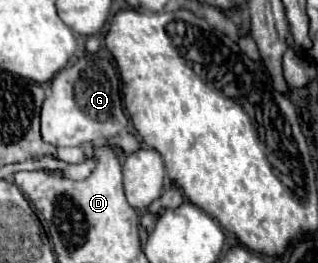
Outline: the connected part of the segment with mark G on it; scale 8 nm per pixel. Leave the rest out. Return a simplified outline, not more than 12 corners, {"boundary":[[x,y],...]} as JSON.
{"boundary":[[95,54],[51,80],[41,136],[83,146],[129,124],[117,68]]}

